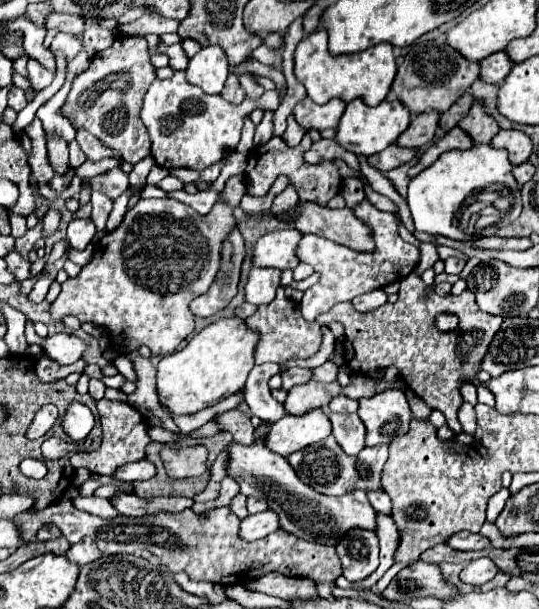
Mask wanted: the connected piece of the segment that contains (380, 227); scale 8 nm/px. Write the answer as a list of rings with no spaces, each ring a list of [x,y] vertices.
[[[367,198],[353,208],[353,214],[373,228],[373,238],[375,238],[375,246],[377,246],[373,254],[355,252],[347,246],[335,244],[327,238],[319,238],[315,234],[305,234],[297,246],[297,258],[301,262],[311,264],[315,268],[315,272],[319,274],[319,282],[315,286],[311,286],[309,290],[305,290],[303,300],[299,304],[303,318],[309,322],[315,320],[319,314],[331,310],[339,302],[353,300],[359,294],[373,292],[373,290],[383,288],[395,280],[405,278],[409,272],[413,272],[413,268],[419,262],[417,246],[401,240],[401,236],[397,232],[399,222],[393,214],[377,210]]]

